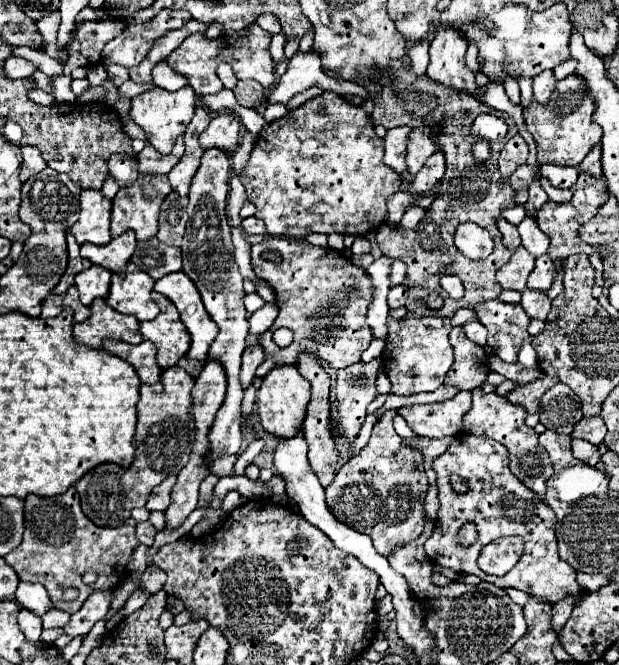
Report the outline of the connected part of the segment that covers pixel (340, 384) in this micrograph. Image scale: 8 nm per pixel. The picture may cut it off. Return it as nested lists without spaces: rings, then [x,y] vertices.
[[[381,358],[371,362],[355,362],[347,368],[337,370],[335,398],[337,398],[337,420],[335,428],[347,440],[359,434],[359,428],[367,414],[367,404],[377,396],[375,378],[381,370]]]

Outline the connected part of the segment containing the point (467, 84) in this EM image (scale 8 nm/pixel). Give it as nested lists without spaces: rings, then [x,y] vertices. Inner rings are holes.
[[[439,28],[435,32],[435,38],[431,42],[431,48],[429,48],[429,66],[427,66],[427,76],[437,82],[437,84],[443,84],[443,86],[449,86],[453,90],[461,90],[461,92],[467,92],[467,94],[473,94],[473,90],[477,88],[477,82],[475,82],[475,74],[465,66],[465,50],[467,50],[467,40],[453,28]]]

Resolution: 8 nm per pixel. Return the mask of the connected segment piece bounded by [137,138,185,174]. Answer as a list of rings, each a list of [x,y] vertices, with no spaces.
[[[177,138],[173,152],[163,156],[159,154],[151,144],[147,144],[139,154],[137,154],[137,164],[139,164],[139,172],[143,174],[169,174],[169,170],[181,160],[185,152],[183,146],[183,138]]]

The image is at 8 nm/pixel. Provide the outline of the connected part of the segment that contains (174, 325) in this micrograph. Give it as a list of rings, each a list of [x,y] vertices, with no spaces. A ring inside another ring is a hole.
[[[151,292],[153,302],[159,306],[159,316],[151,322],[141,324],[141,334],[157,346],[157,364],[171,368],[189,350],[189,334],[179,320],[177,308],[159,292]]]

